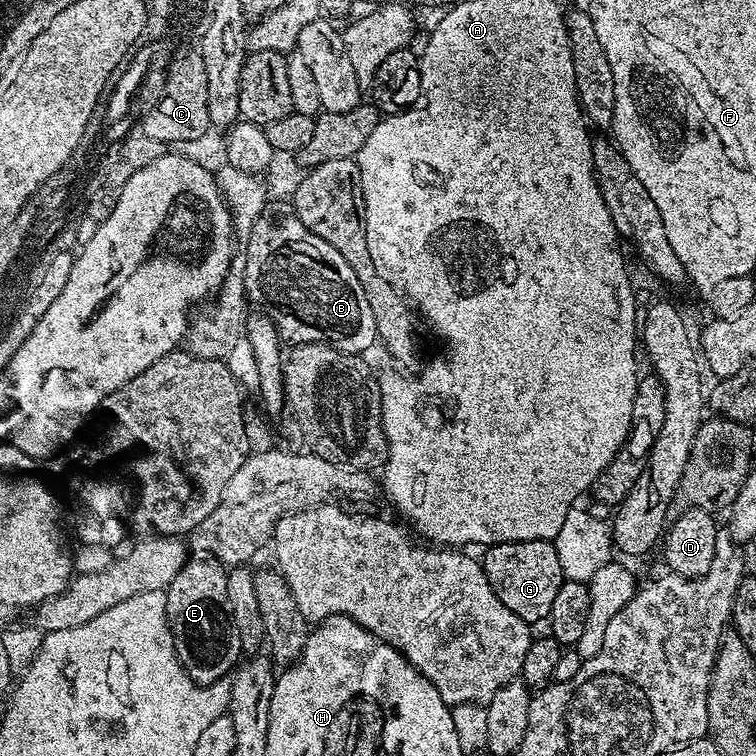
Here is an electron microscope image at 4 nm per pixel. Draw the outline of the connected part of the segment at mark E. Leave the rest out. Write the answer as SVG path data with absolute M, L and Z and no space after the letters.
M193 551L182 570L178 570L171 589L166 591L166 618L172 641L180 665L196 684L213 684L225 679L242 656L238 630L234 630L228 609L227 577L225 565L214 554Z

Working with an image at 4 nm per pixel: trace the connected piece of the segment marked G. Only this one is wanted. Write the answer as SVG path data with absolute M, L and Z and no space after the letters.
M515 540L509 544L493 544L485 552L488 553L482 556L484 573L502 606L518 614L529 626L536 626L539 620L540 623L547 621L554 597L565 582L553 541Z

